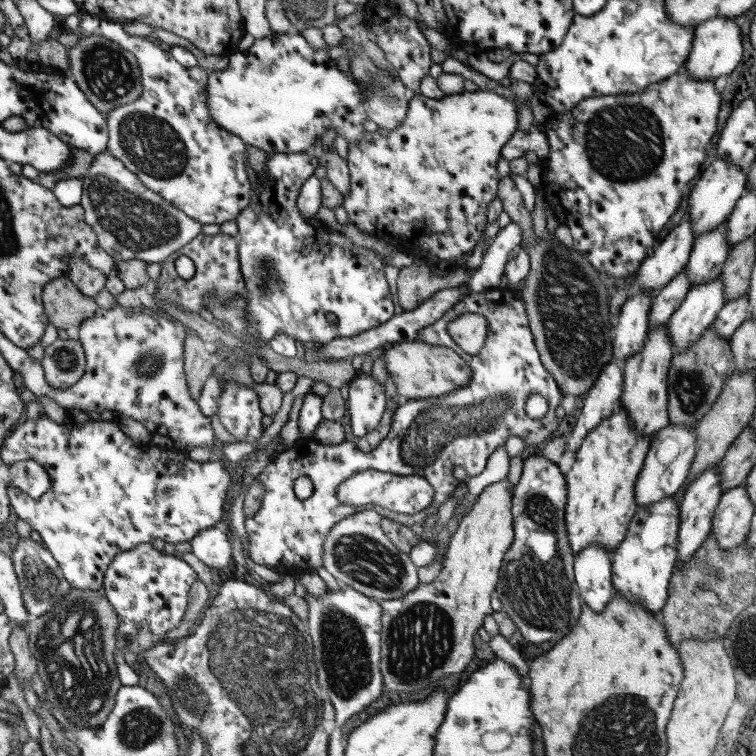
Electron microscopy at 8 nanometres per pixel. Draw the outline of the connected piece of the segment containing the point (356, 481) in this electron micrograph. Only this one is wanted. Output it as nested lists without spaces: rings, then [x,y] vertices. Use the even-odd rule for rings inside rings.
[[[371,469],[352,474],[336,488],[337,502],[345,506],[373,504],[373,506],[393,510],[397,514],[415,514],[415,512],[425,510],[430,505],[433,495],[434,489],[424,478],[415,475],[397,476]]]

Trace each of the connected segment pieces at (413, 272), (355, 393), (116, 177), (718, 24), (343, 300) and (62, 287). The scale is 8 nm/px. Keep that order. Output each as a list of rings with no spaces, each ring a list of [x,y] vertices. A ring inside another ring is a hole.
[[[410,264],[398,270],[396,279],[397,302],[403,311],[413,310],[434,292],[467,282],[473,269],[456,266],[444,276],[433,275],[427,265]]]
[[[359,370],[348,384],[347,392],[349,426],[353,436],[361,438],[380,423],[386,403],[384,385],[379,385],[371,375],[364,375]]]
[[[106,151],[93,156],[93,162],[79,179],[84,222],[93,230],[98,245],[115,262],[137,259],[155,267],[201,233],[201,224],[147,188]]]
[[[715,16],[694,27],[691,48],[683,67],[690,76],[699,78],[699,81],[707,78],[713,81],[718,76],[727,76],[737,66],[742,50],[739,27],[733,17]]]
[[[275,152],[275,154],[266,154],[267,164],[261,171],[257,171],[257,188],[251,189],[248,205],[239,211],[239,215],[235,219],[235,225],[237,225],[237,254],[238,254],[238,267],[244,282],[244,320],[246,325],[244,330],[248,334],[252,334],[254,338],[258,338],[260,342],[269,342],[274,337],[274,334],[282,332],[289,335],[295,340],[299,340],[300,343],[305,346],[321,345],[333,340],[334,338],[349,338],[356,334],[377,328],[384,322],[387,322],[393,316],[393,302],[391,301],[391,294],[387,287],[385,277],[383,277],[383,268],[385,264],[383,258],[371,251],[371,249],[365,249],[363,247],[357,247],[353,245],[353,242],[344,235],[330,231],[321,224],[309,220],[303,220],[301,214],[297,210],[295,201],[298,195],[300,186],[313,175],[313,170],[318,166],[318,160],[314,158],[312,152],[297,152],[297,154],[285,154],[283,152]],[[330,312],[335,316],[337,325],[331,325],[326,319],[325,314]]]
[[[67,276],[54,278],[45,284],[41,302],[48,323],[60,333],[67,328],[79,328],[80,322],[94,316],[98,309],[93,297],[79,292]]]

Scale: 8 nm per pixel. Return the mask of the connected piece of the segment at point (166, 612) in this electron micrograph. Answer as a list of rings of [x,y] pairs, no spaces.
[[[149,542],[117,553],[105,571],[102,588],[107,603],[113,607],[113,613],[117,615],[119,626],[116,632],[119,638],[127,646],[133,645],[134,635],[139,631],[139,623],[143,620],[155,638],[161,638],[168,631],[177,629],[184,619],[187,594],[195,580],[197,580],[195,572],[180,559],[177,553],[169,555],[157,551]]]

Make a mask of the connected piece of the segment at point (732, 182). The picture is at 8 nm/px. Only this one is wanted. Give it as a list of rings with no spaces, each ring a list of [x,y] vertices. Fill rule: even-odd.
[[[716,156],[715,160],[703,170],[689,196],[687,196],[688,220],[691,223],[691,231],[693,231],[694,236],[719,227],[726,220],[727,215],[732,212],[737,199],[745,191],[746,170],[737,168],[725,159]]]

